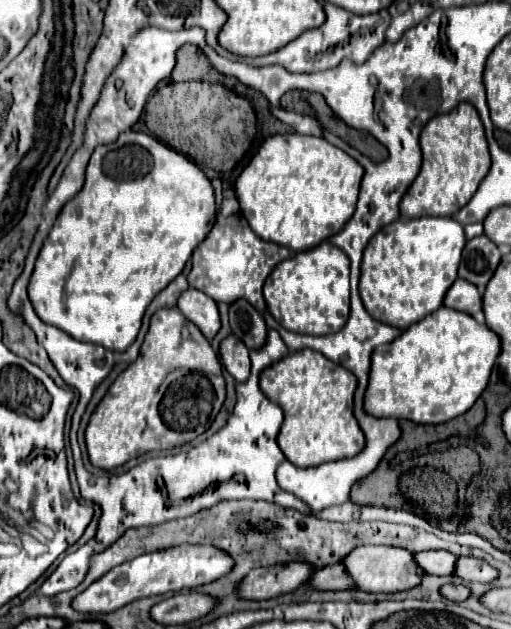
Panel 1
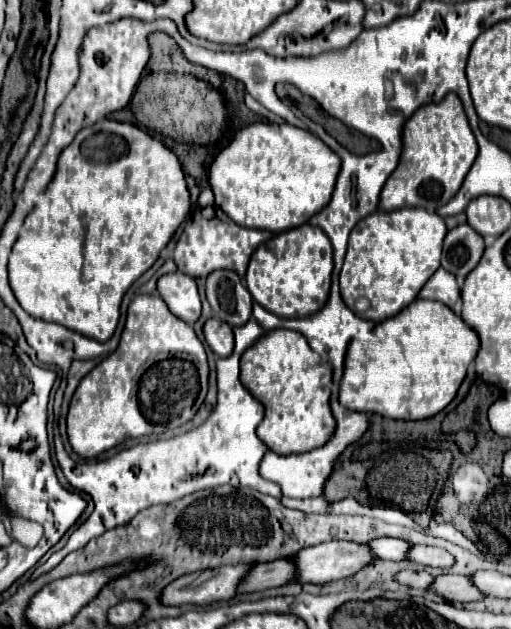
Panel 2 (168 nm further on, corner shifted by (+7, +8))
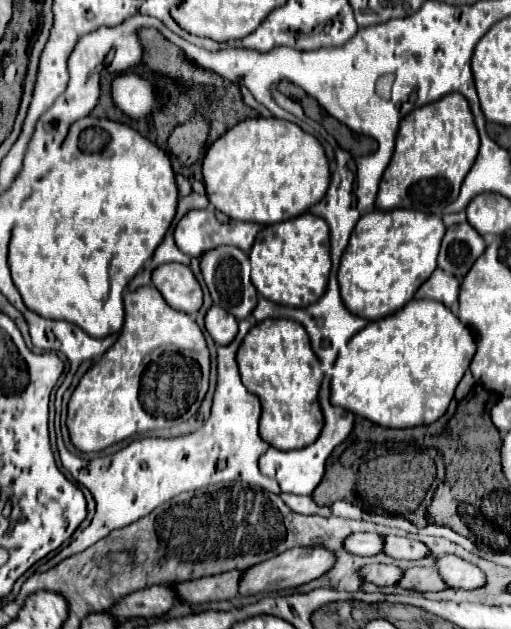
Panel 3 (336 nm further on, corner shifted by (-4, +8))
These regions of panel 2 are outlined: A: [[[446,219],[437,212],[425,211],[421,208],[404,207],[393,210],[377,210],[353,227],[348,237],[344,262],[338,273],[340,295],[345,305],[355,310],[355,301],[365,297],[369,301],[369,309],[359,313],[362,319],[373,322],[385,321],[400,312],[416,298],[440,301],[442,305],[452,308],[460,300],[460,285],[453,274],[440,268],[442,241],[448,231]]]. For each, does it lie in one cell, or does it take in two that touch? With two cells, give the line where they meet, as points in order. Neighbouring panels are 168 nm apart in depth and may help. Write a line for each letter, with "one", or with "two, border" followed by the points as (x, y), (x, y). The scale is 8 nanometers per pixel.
A: two, border (439, 268), (421, 286), (416, 295), (417, 297)

